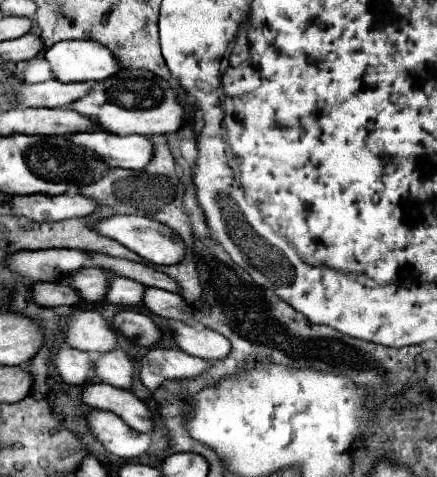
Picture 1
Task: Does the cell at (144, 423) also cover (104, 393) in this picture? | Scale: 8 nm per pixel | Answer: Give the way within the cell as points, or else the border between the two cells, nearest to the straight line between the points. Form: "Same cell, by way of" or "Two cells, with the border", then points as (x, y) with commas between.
Same cell, by way of (142, 424)

